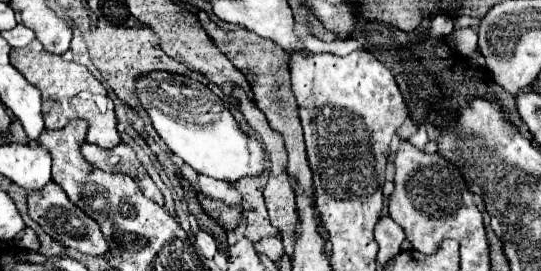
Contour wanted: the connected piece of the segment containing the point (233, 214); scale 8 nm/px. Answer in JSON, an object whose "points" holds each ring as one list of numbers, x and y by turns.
{"points":[[197,194,197,196,199,196,199,202,201,202,203,210,205,210,213,220,217,220,227,232,231,232,231,230,237,228,237,224,239,224,241,218,243,218,243,206,241,206,241,204,239,204,237,208,231,208,231,206,223,204,223,202,219,202,219,200,211,200,211,198,203,196,203,194]]}

